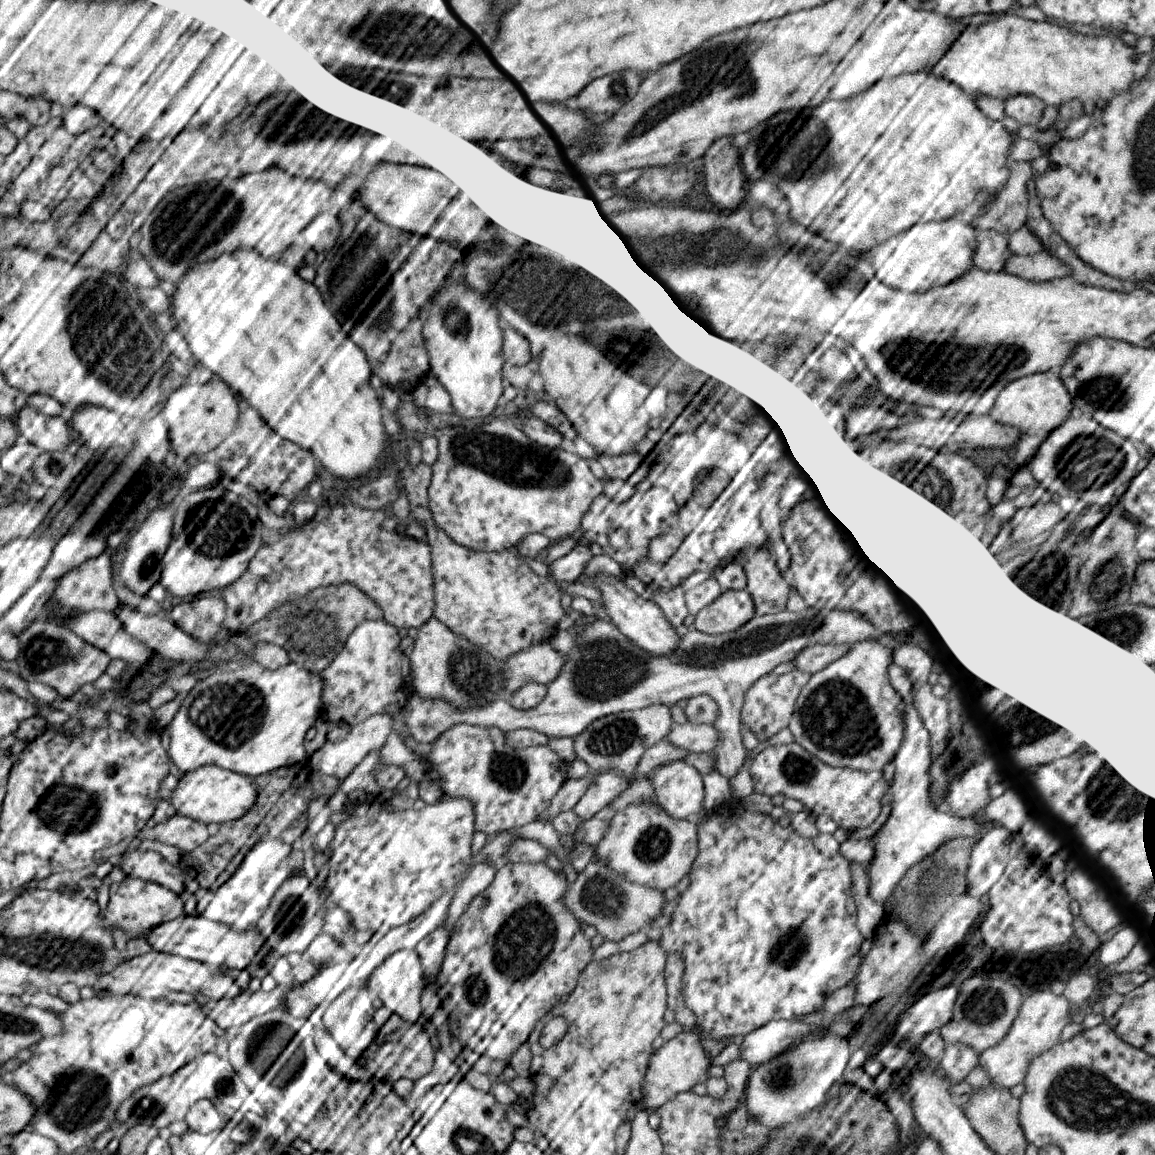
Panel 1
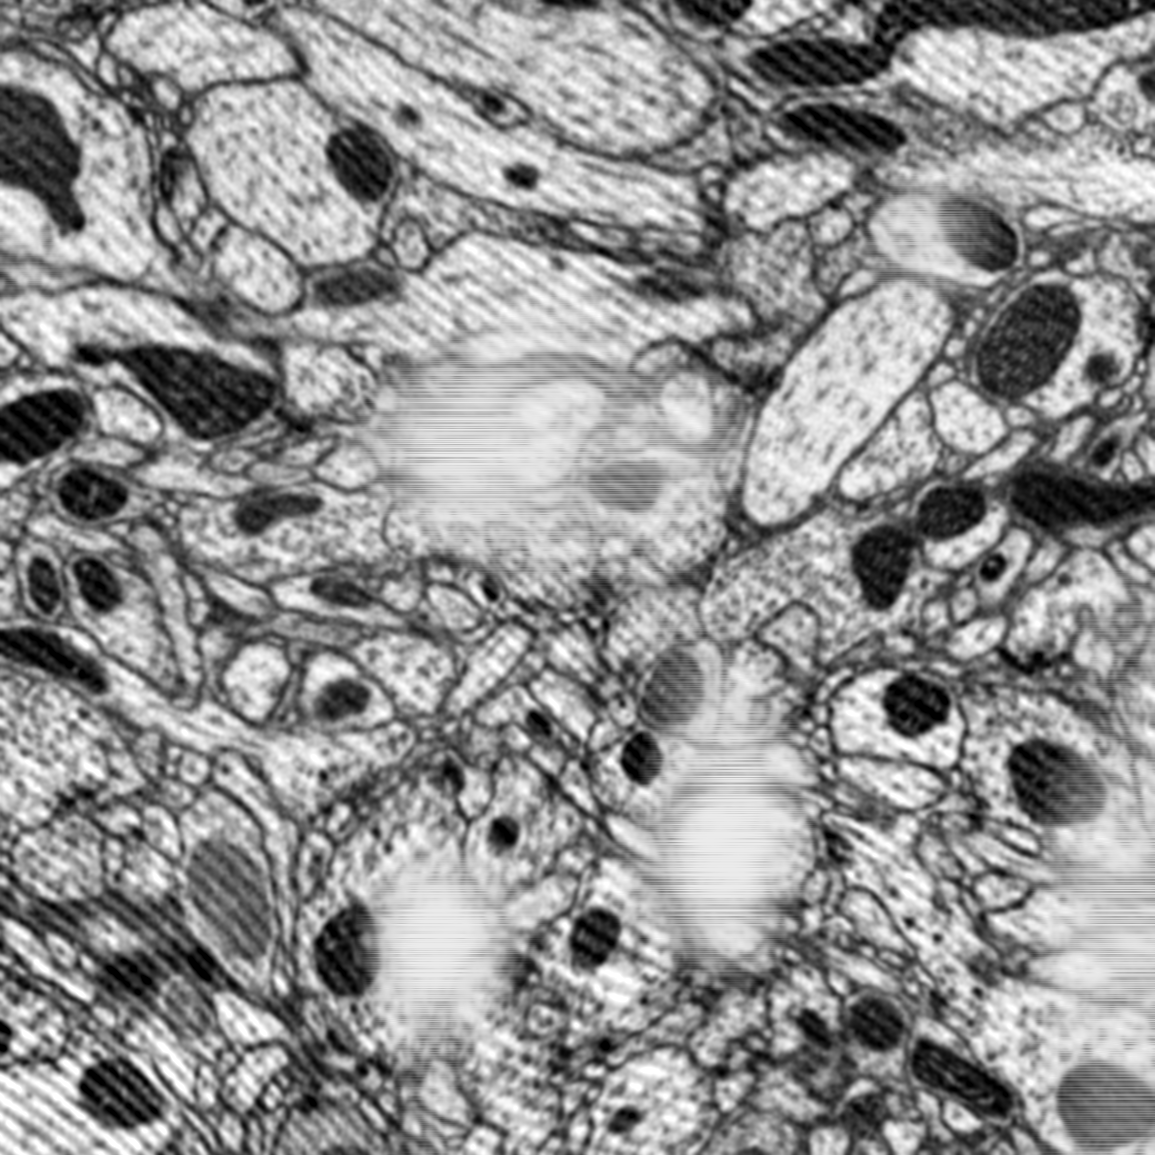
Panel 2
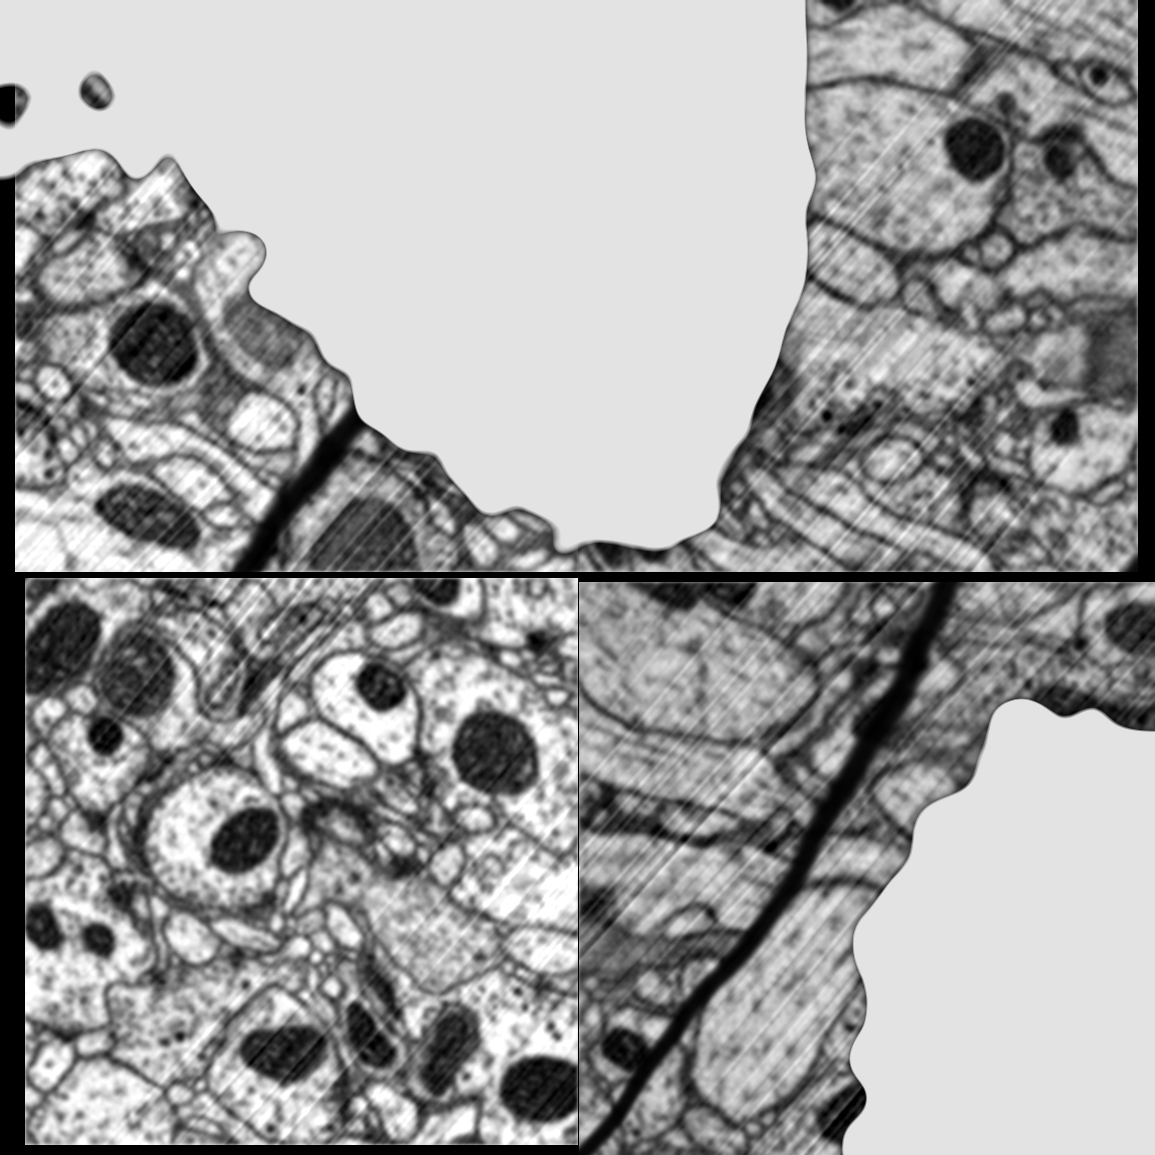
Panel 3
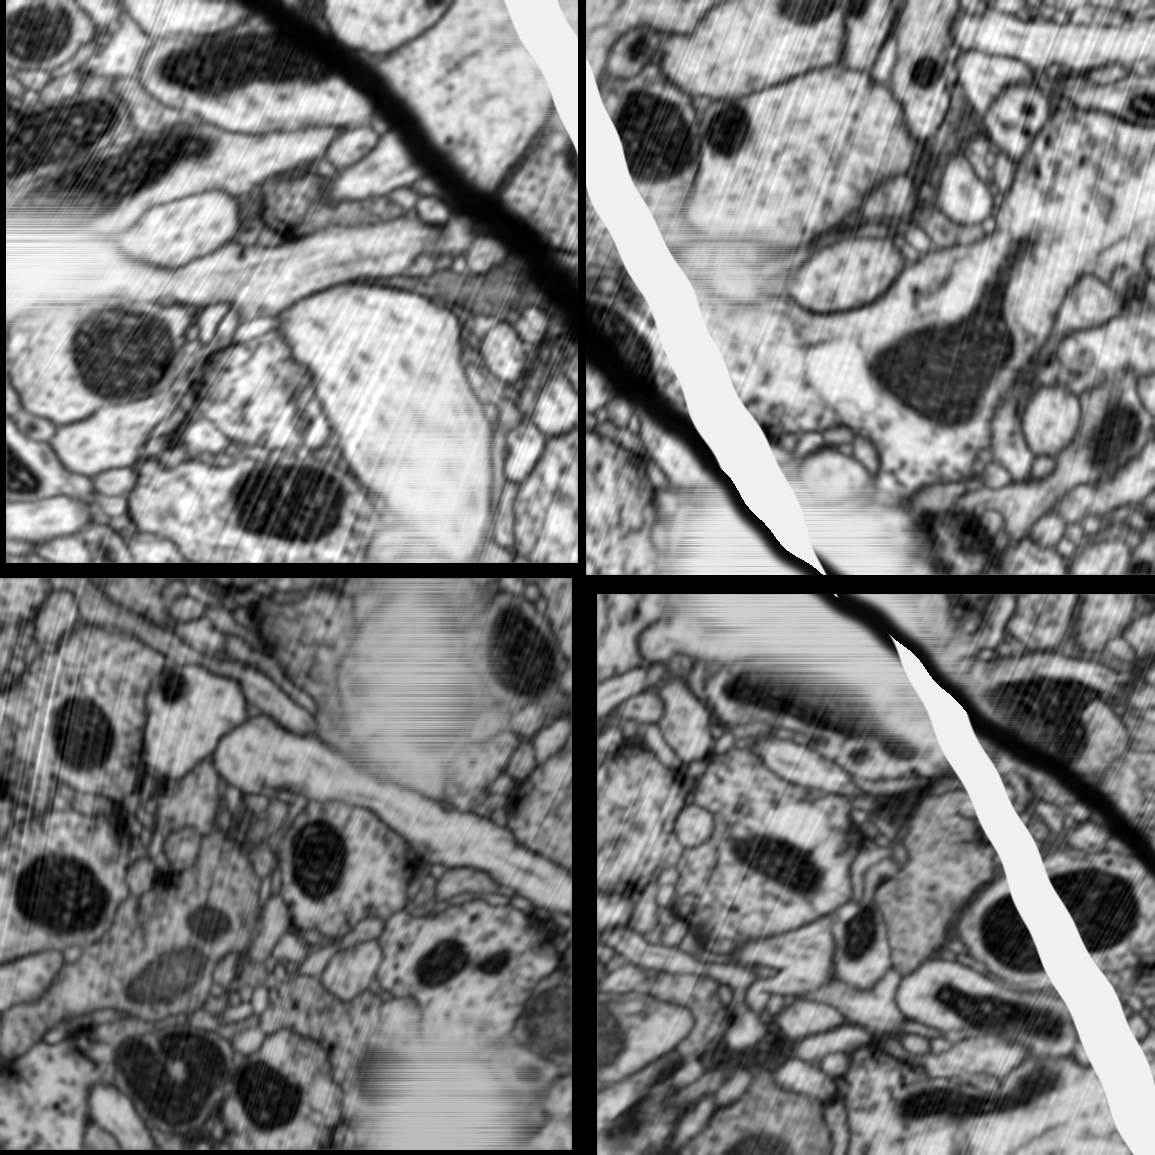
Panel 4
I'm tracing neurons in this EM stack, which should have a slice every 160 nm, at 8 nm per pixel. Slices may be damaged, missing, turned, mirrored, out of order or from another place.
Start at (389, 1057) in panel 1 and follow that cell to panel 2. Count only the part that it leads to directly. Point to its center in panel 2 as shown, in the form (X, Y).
(672, 1028)

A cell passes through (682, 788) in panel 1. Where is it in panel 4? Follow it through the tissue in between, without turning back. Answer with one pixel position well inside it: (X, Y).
(694, 824)

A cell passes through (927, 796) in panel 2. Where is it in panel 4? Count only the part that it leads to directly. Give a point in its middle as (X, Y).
(262, 758)

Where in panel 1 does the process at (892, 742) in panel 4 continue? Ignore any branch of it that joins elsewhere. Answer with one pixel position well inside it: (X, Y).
(768, 706)

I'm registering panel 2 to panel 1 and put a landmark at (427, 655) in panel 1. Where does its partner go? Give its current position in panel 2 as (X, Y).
(706, 668)

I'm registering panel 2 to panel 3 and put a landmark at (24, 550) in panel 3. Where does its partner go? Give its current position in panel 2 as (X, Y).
(28, 1132)

